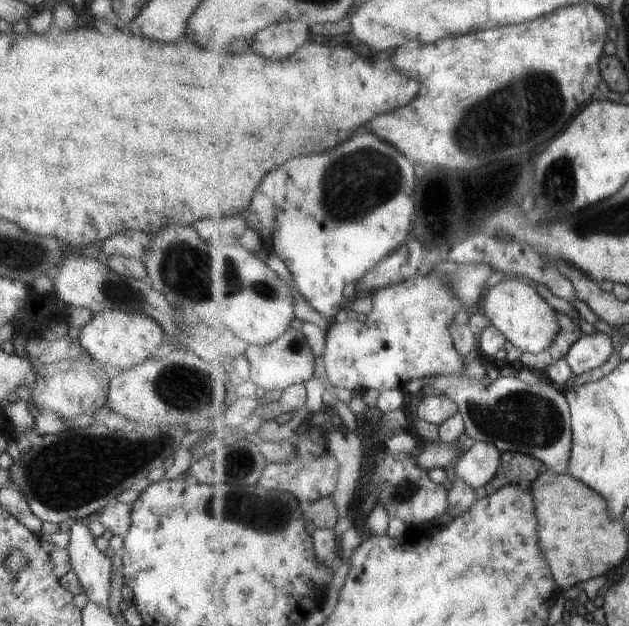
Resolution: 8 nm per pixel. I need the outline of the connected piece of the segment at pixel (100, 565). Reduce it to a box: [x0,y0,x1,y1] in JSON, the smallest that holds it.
[66,521,114,609]

